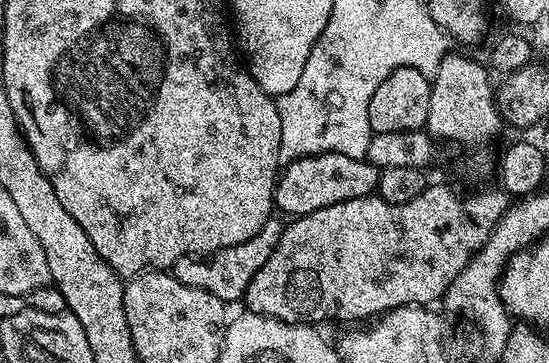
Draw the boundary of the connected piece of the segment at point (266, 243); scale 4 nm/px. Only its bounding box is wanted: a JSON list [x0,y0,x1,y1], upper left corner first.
[171,216,283,303]

